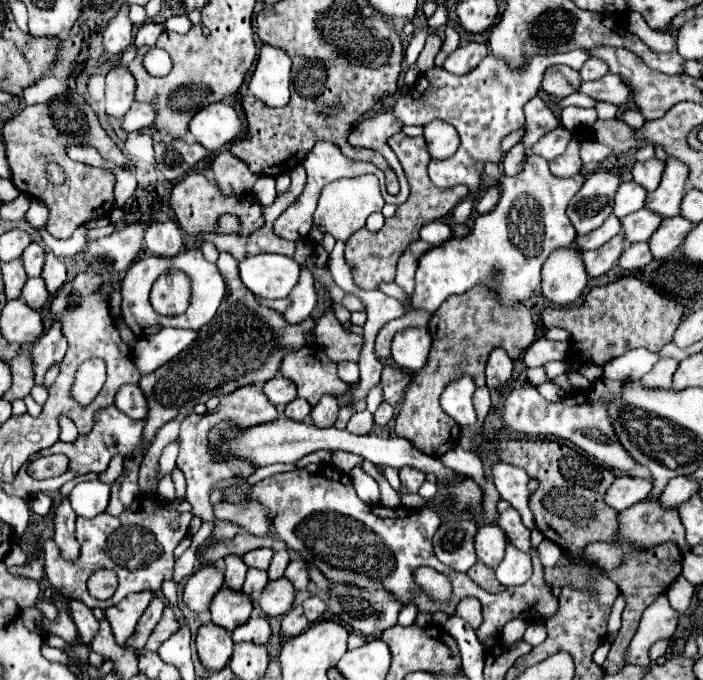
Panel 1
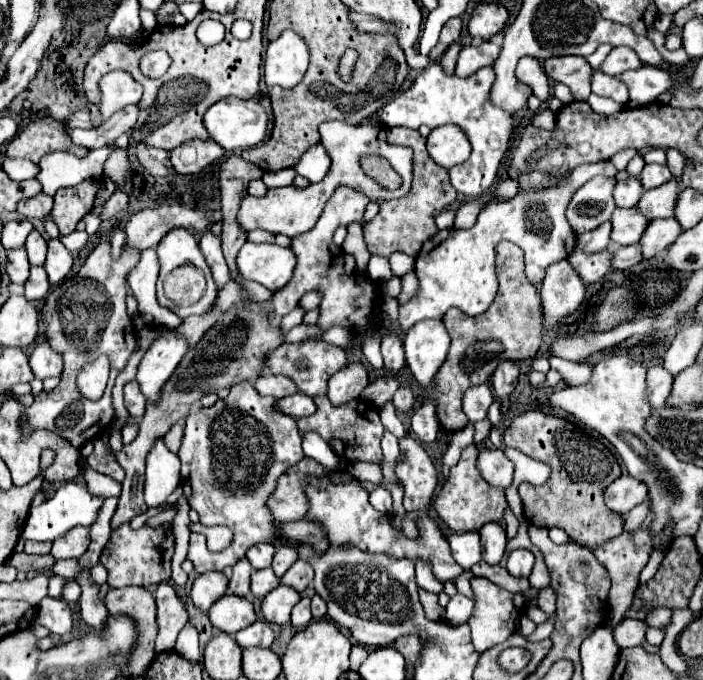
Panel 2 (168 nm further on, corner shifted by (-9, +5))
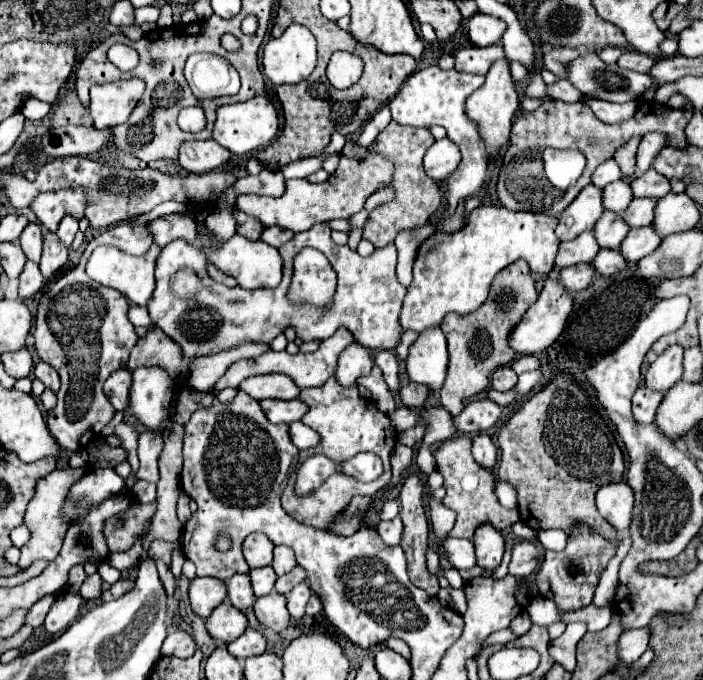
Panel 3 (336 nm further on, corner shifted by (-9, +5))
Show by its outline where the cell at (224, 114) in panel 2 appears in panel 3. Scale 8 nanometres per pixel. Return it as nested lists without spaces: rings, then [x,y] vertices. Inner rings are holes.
[[[252,97],[244,103],[232,103],[232,105],[216,109],[212,139],[220,143],[222,147],[226,147],[230,153],[244,155],[256,149],[264,149],[272,143],[276,133],[278,133],[278,115],[268,97]]]

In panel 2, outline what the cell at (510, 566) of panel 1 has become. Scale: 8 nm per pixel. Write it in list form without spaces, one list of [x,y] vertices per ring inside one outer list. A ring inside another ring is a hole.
[[[516,549],[508,557],[508,573],[514,577],[528,577],[534,565],[534,555],[528,549]]]

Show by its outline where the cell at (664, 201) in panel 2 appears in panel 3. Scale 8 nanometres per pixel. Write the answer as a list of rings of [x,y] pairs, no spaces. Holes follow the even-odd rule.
[[[640,197],[628,205],[628,209],[622,213],[622,217],[626,219],[626,223],[630,227],[644,227],[644,225],[652,225],[654,209],[656,209],[656,199]]]

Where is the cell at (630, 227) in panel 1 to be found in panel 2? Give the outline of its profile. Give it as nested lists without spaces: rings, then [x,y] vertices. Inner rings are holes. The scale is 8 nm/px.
[[[616,209],[612,213],[612,243],[614,245],[632,245],[632,243],[638,243],[646,225],[648,225],[648,219],[636,209]]]

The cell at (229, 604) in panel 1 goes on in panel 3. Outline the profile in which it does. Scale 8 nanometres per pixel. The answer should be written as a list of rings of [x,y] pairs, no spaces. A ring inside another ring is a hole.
[[[224,601],[220,607],[212,611],[208,617],[208,633],[224,643],[230,643],[232,639],[240,637],[244,629],[248,627],[248,617],[240,609],[232,607],[232,603]]]

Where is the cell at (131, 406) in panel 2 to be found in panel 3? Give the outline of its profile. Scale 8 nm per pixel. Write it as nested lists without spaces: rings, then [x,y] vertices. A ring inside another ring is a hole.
[[[126,369],[116,371],[112,377],[104,383],[104,393],[108,401],[114,405],[116,411],[126,411],[130,401],[130,387],[132,387],[132,375]]]

